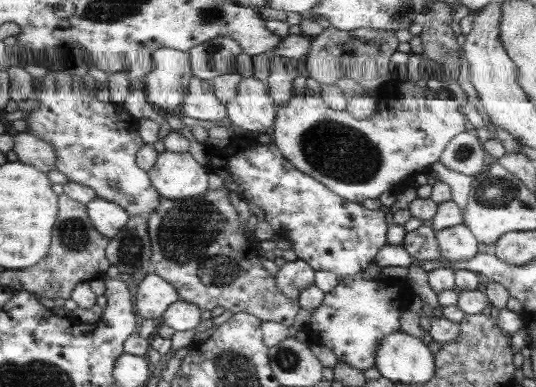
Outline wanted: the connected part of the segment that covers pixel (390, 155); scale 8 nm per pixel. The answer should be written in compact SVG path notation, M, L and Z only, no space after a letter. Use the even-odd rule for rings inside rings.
M296 95L285 105L276 107L276 118L273 122L271 142L281 152L281 156L293 165L294 169L321 181L326 188L331 189L338 196L361 203L366 198L378 198L380 192L392 188L398 182L404 182L406 176L422 172L426 166L431 166L439 160L446 143L462 130L469 130L464 126L464 115L460 112L454 100L446 98L426 98L424 100L424 114L422 120L412 112L412 120L406 120L390 110L376 111L372 116L357 120L346 111L333 110L324 103L320 96Z

